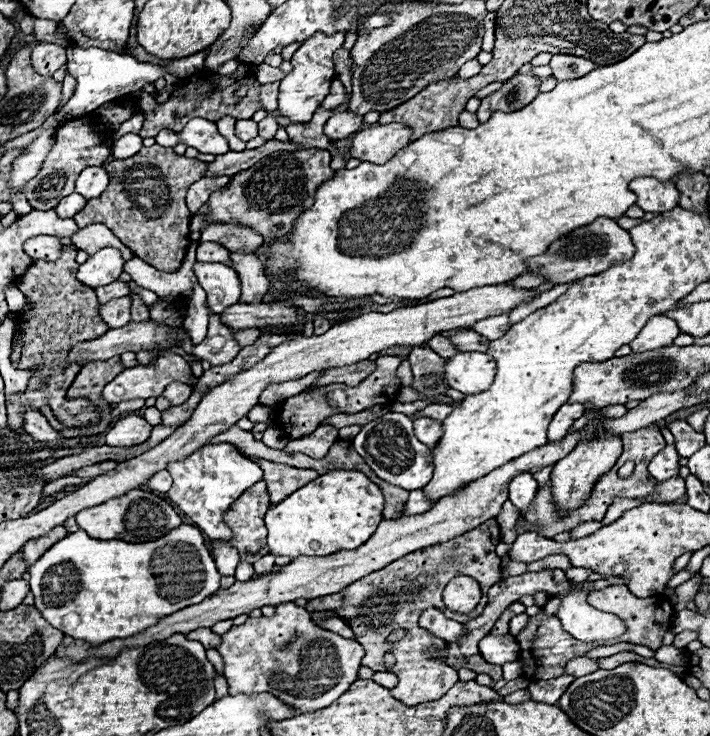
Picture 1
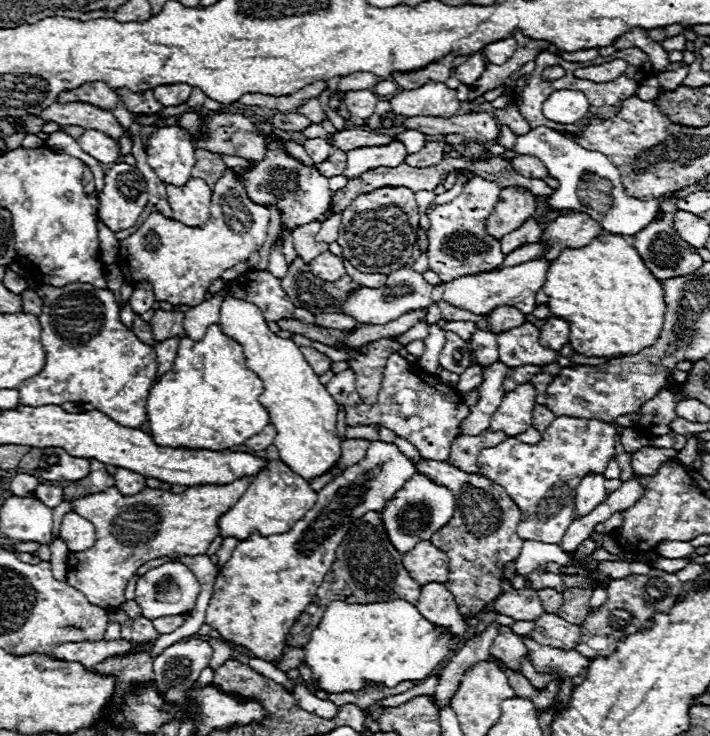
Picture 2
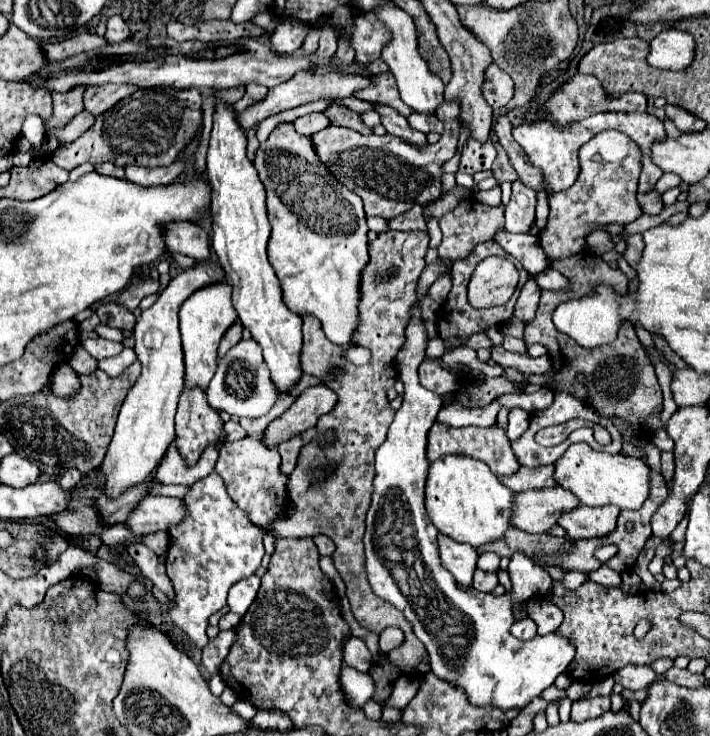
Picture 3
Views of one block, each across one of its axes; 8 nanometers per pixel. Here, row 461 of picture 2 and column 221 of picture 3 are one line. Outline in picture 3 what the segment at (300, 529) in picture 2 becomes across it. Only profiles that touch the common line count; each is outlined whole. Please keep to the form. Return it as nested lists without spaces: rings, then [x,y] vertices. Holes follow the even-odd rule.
[[[240,340],[236,348],[230,348],[228,354],[222,360],[218,360],[216,374],[206,390],[208,404],[212,404],[212,408],[216,408],[218,412],[228,412],[230,416],[238,418],[264,416],[276,404],[280,394],[282,392],[278,392],[276,384],[272,382],[272,376],[262,356],[262,348],[260,344],[256,344],[256,340]]]

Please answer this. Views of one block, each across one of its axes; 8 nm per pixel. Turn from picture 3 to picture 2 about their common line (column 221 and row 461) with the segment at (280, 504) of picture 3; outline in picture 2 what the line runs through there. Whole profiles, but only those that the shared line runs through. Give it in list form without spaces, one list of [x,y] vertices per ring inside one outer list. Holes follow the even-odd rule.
[[[482,432],[480,436],[458,436],[454,442],[452,442],[452,450],[450,450],[450,464],[456,466],[456,468],[464,468],[466,472],[478,472],[478,466],[476,466],[476,460],[478,460],[478,454],[480,450],[484,448],[490,448],[490,446],[496,446],[504,440],[504,432]]]

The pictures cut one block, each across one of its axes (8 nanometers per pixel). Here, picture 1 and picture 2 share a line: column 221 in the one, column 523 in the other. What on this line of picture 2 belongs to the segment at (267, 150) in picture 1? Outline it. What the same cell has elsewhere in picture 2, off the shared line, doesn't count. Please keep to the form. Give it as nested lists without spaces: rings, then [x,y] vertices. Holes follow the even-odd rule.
[[[518,154],[516,158],[512,158],[512,166],[522,174],[522,176],[536,176],[536,178],[546,178],[548,170],[544,168],[544,164],[540,160],[536,160],[534,156],[522,156]]]

